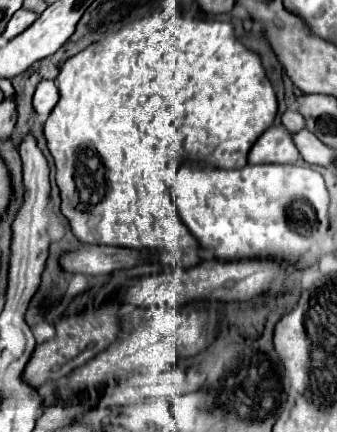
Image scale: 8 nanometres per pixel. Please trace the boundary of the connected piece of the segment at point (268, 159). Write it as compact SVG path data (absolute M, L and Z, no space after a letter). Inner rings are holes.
M282 125L266 129L248 153L248 163L296 163L300 153Z

